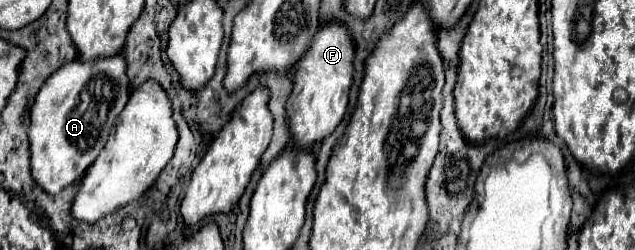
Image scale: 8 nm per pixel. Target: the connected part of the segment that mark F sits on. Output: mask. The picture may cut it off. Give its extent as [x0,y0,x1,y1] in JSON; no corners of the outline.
[287,22,355,148]

